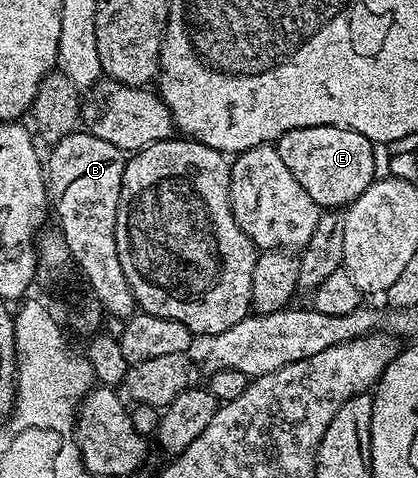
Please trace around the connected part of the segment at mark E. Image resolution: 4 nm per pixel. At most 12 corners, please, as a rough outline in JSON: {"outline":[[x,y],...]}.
{"outline":[[338,126],[286,130],[274,147],[321,210],[376,179],[372,141]]}

